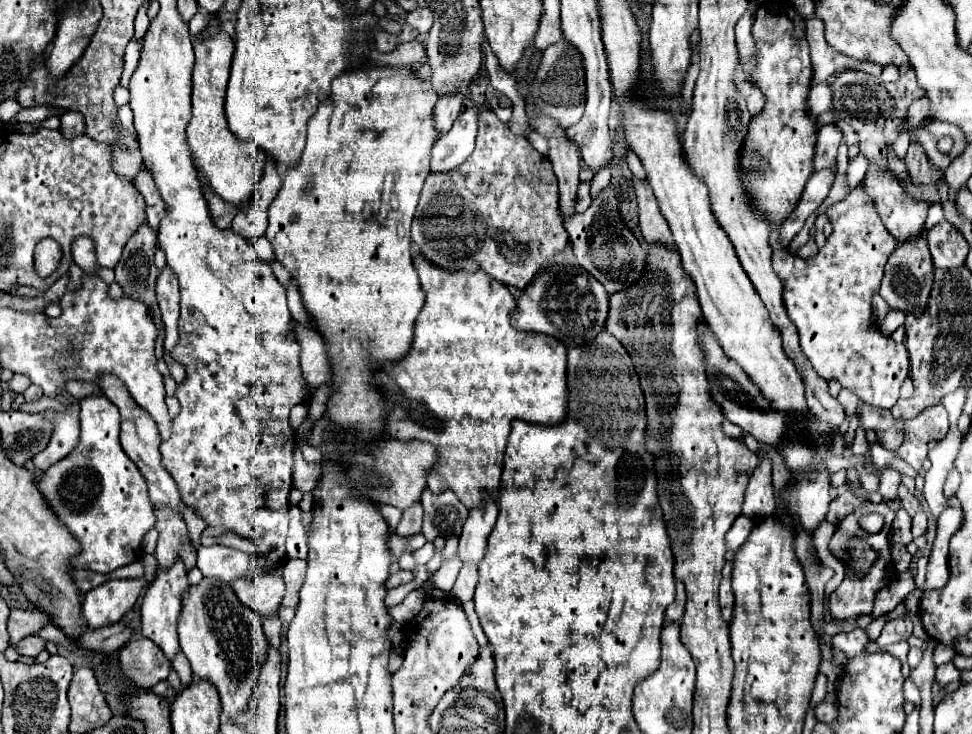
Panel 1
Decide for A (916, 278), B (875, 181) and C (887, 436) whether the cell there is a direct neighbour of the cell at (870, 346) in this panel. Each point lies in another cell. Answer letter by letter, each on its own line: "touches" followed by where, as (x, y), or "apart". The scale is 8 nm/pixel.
A: touches (885, 265)
B: touches (879, 213)
C: touches (874, 406)

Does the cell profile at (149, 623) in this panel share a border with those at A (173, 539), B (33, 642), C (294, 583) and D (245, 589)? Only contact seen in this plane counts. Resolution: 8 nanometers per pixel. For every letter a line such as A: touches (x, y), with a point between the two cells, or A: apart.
A: touches (174, 565)
B: apart
C: apart
D: apart

